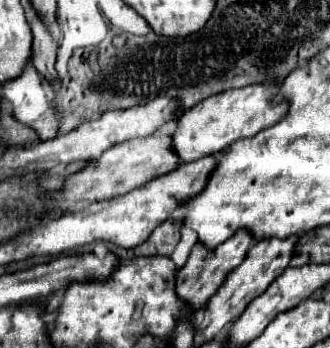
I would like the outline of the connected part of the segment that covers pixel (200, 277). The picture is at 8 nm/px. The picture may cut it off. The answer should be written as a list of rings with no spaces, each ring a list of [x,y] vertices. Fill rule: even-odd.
[[[238,230],[234,236],[230,236],[230,240],[222,242],[222,246],[216,246],[214,250],[208,250],[206,246],[202,246],[202,242],[196,242],[192,252],[190,252],[190,258],[188,258],[186,266],[180,268],[178,274],[176,274],[176,292],[178,292],[178,296],[192,310],[200,310],[210,300],[210,296],[220,288],[226,274],[230,270],[234,270],[246,258],[246,252],[252,246],[252,242],[254,242],[254,238],[250,236],[248,230]]]

